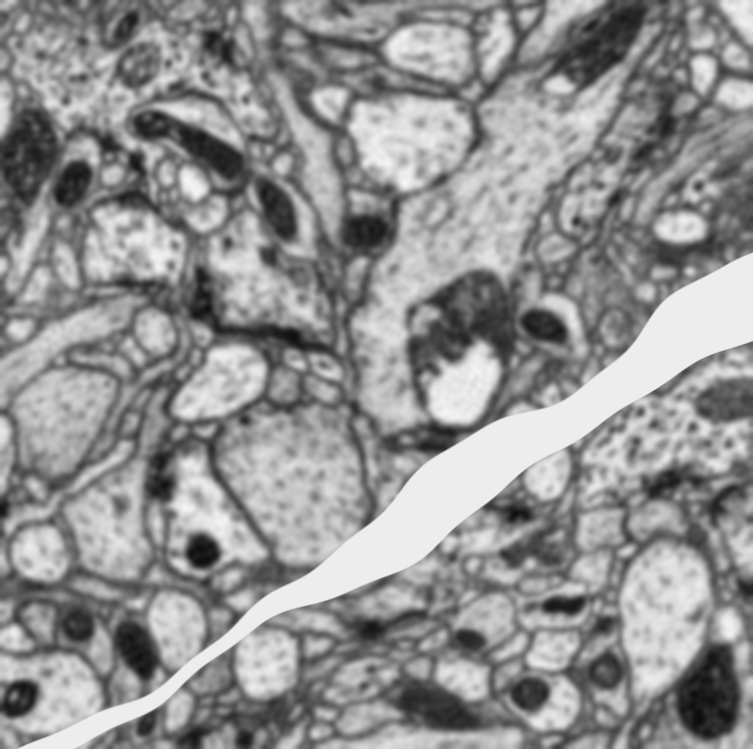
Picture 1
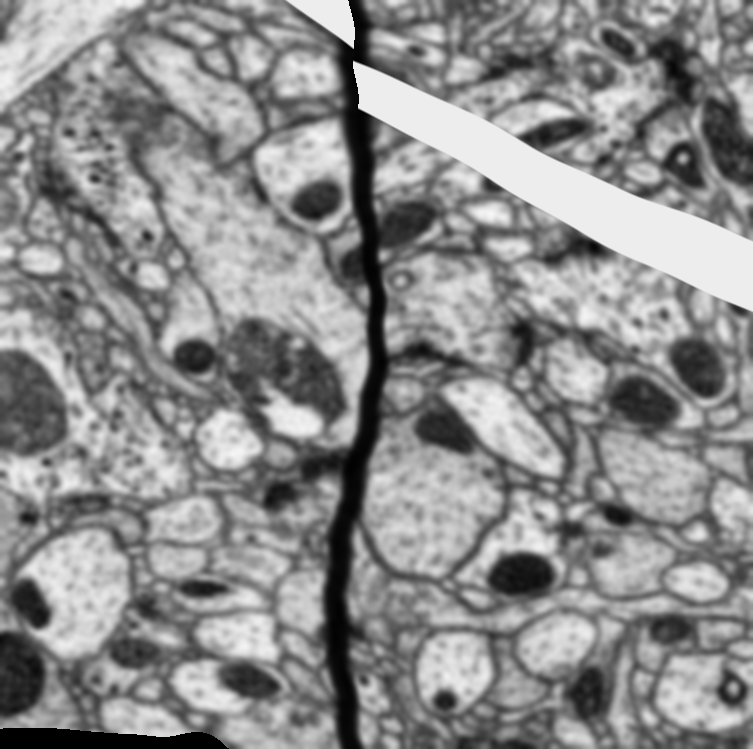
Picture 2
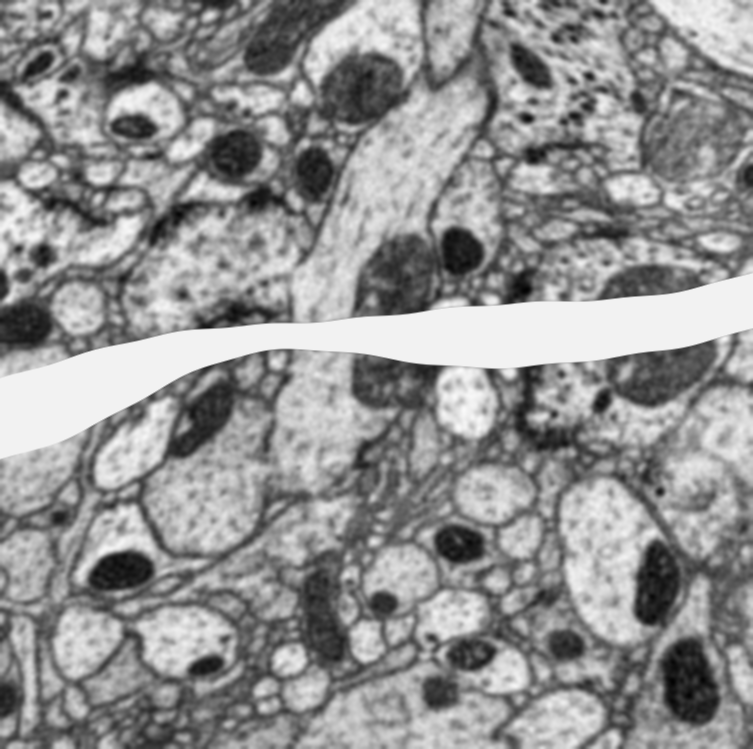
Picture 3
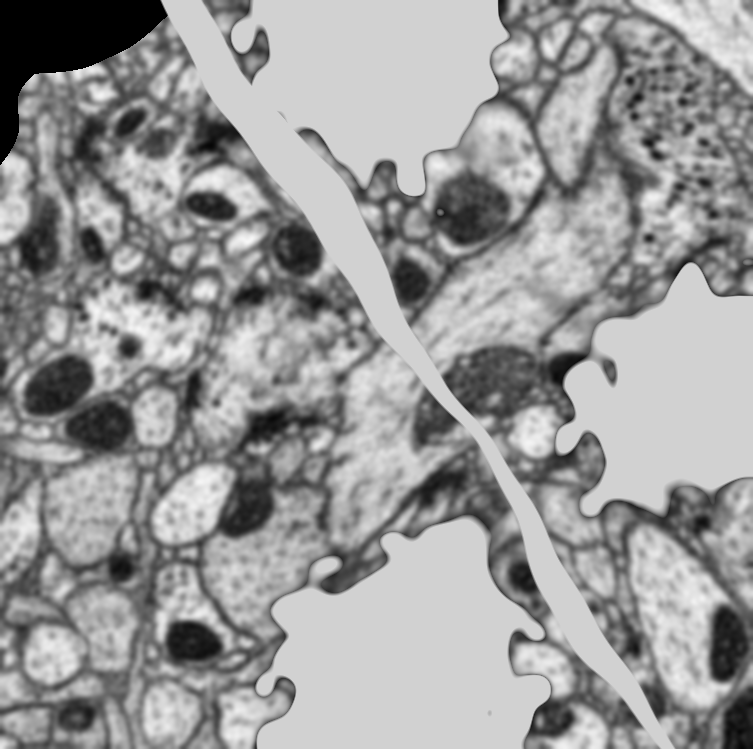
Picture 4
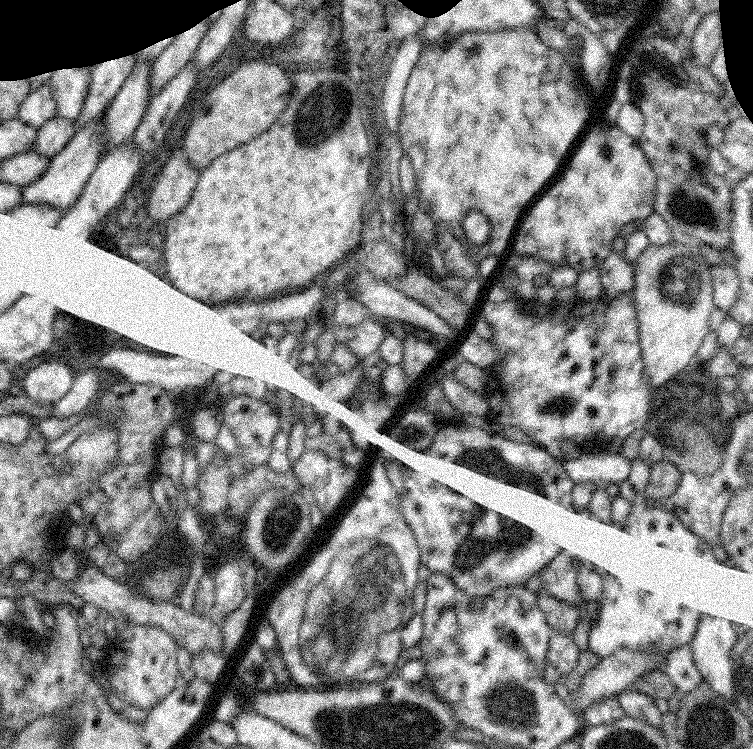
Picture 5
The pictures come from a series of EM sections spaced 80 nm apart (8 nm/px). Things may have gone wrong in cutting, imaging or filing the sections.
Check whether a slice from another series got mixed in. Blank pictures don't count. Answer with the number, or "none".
5

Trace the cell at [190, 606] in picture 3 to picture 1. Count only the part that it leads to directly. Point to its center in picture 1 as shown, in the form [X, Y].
[265, 663]

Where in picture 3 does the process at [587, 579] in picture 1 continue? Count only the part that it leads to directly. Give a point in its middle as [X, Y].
[522, 539]

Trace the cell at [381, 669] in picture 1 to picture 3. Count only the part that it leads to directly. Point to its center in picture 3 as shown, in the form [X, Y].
[291, 660]

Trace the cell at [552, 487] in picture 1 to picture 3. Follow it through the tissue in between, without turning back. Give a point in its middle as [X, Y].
[466, 399]

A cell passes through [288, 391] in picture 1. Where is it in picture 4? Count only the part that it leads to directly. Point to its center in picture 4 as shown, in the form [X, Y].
[290, 455]

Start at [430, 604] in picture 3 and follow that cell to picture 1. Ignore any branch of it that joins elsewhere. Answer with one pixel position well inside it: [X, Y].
[549, 651]

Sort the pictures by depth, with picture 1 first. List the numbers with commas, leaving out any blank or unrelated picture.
1, 2, 4, 3

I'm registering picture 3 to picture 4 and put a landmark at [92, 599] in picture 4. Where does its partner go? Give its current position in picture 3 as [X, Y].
[23, 544]

